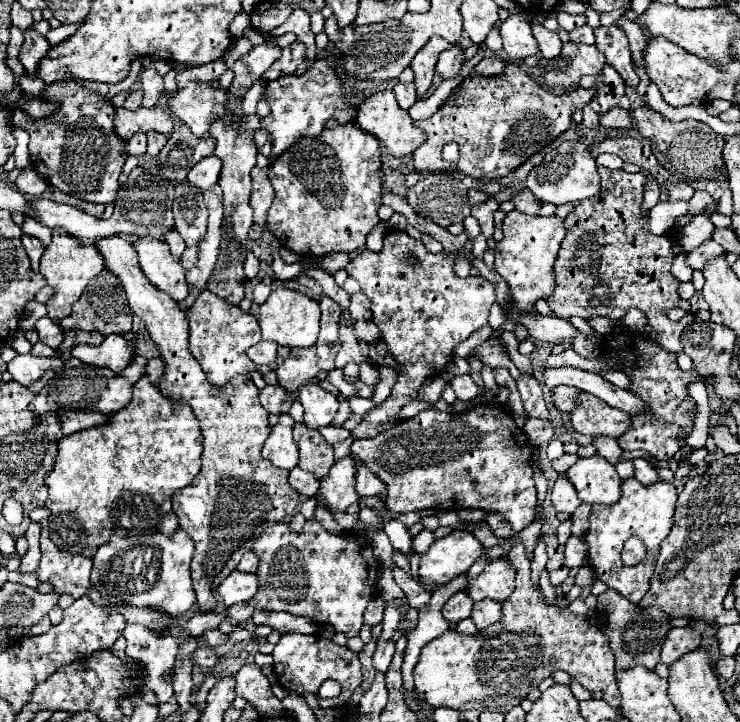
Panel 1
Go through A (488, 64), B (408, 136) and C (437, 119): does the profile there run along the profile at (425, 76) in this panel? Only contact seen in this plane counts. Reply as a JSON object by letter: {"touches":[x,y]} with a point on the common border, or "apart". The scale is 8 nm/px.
{"A":"apart","B":"apart","C":"apart"}

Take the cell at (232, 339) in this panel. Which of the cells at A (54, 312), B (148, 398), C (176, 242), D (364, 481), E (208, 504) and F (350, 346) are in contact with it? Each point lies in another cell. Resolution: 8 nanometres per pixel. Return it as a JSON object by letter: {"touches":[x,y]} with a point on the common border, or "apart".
{"A":"apart","B":"apart","C":"apart","D":"apart","E":{"touches":[199,363]},"F":"apart"}

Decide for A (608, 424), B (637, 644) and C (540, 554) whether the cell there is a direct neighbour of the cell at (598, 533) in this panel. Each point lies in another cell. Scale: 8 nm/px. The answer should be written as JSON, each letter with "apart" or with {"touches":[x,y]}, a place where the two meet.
{"A":"apart","B":{"touches":[623,595]},"C":"apart"}

